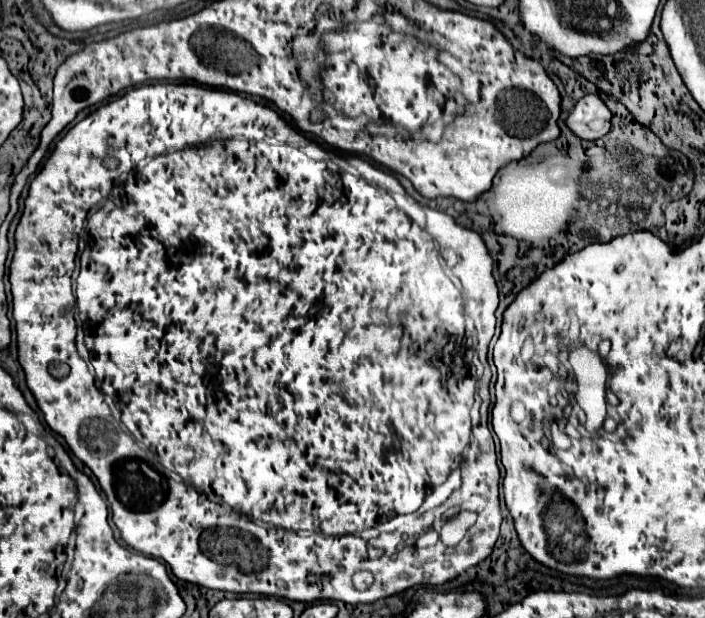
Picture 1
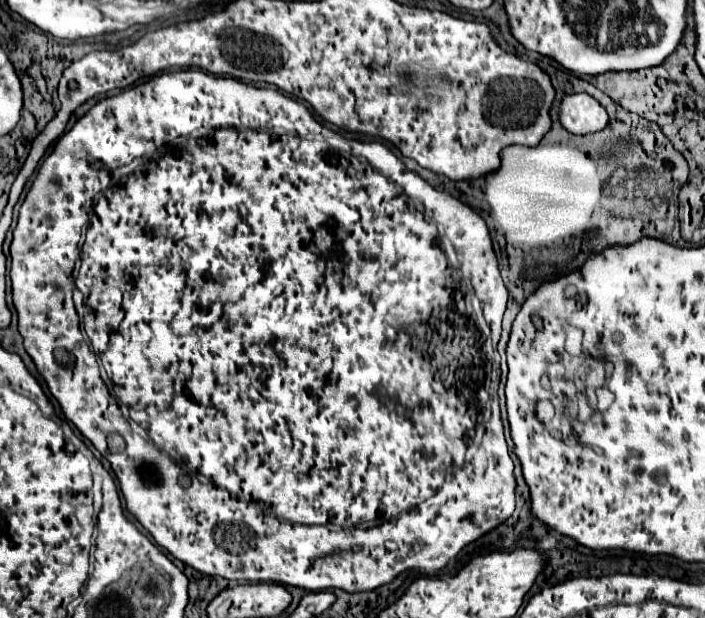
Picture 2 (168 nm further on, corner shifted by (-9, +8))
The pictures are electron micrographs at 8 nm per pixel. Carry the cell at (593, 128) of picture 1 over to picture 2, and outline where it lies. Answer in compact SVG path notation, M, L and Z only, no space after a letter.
M567 94L559 106L559 122L571 134L591 134L605 128L607 112L589 94Z

